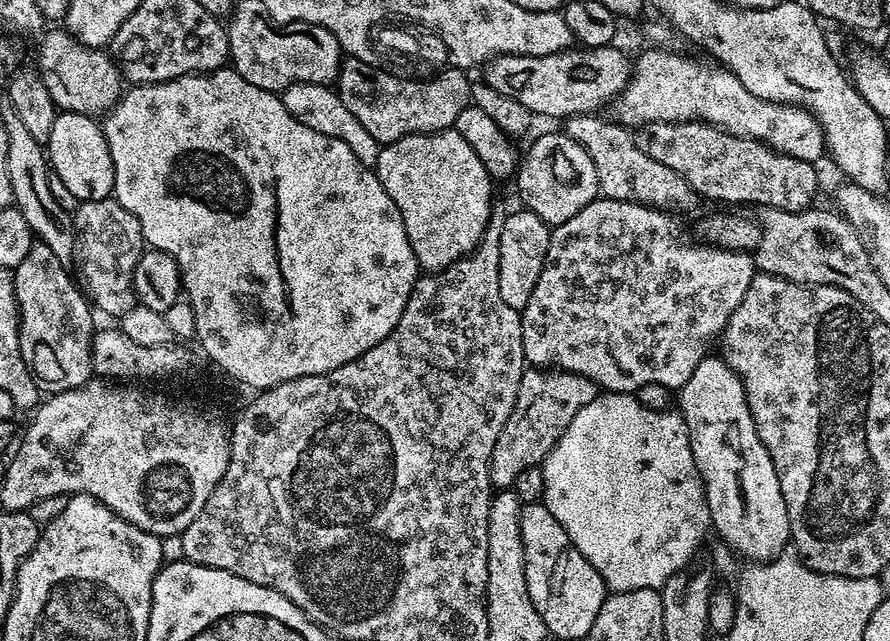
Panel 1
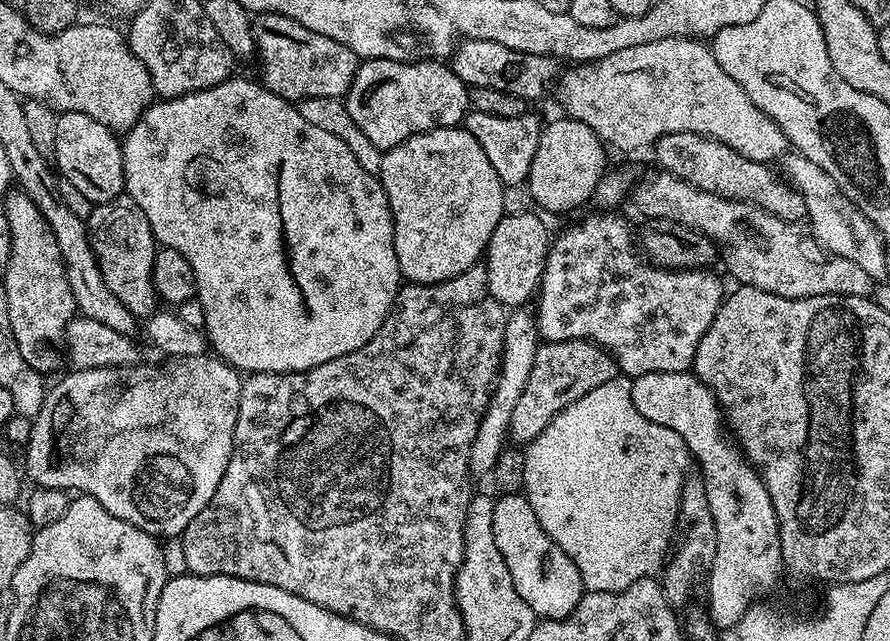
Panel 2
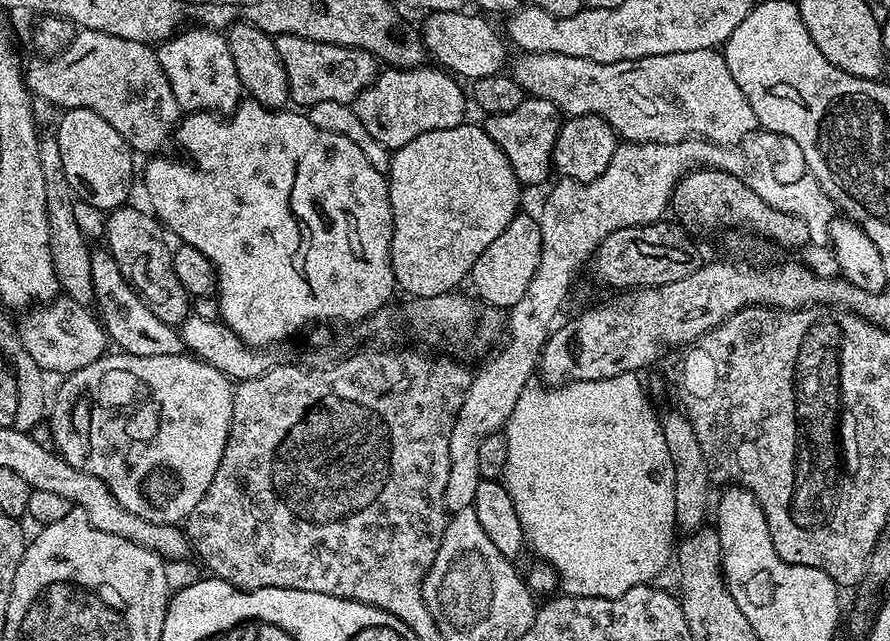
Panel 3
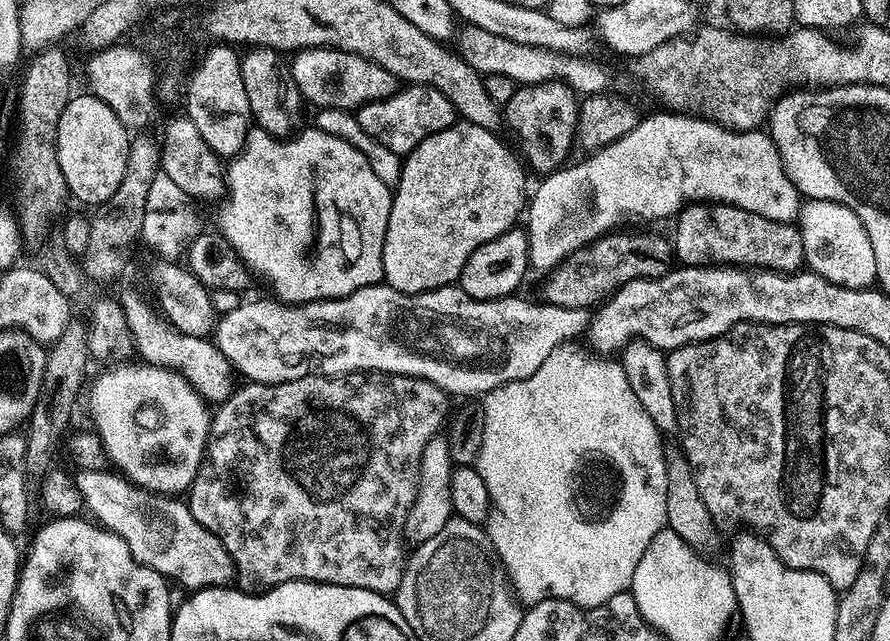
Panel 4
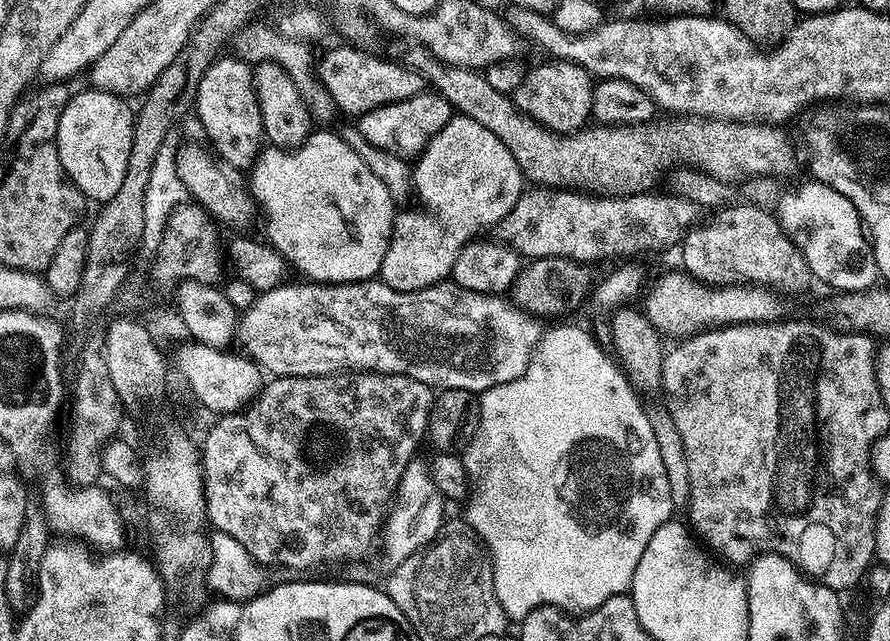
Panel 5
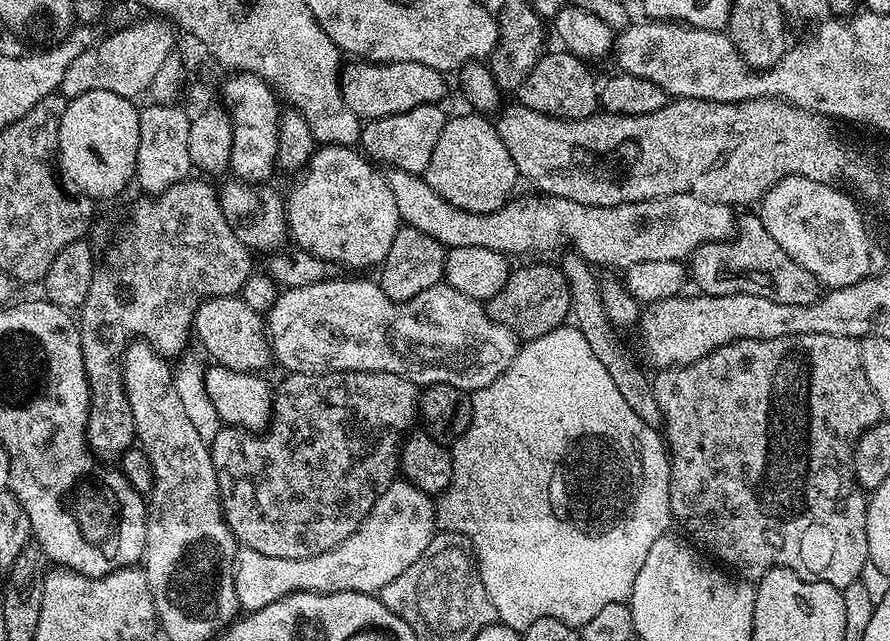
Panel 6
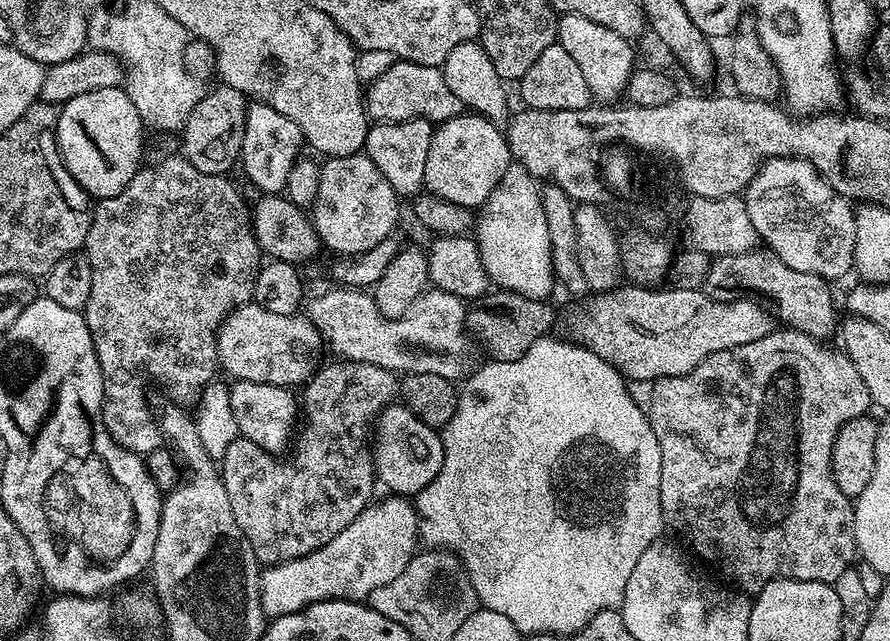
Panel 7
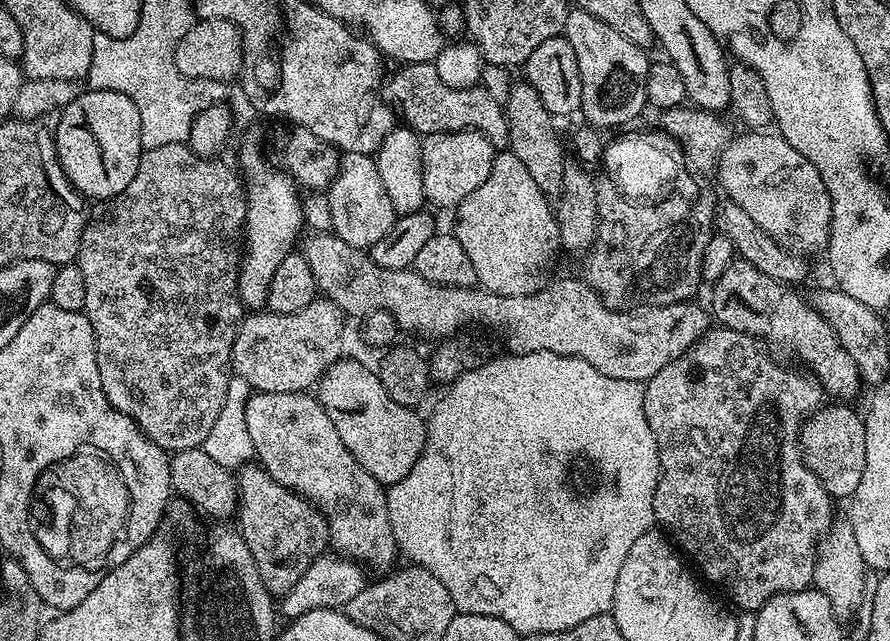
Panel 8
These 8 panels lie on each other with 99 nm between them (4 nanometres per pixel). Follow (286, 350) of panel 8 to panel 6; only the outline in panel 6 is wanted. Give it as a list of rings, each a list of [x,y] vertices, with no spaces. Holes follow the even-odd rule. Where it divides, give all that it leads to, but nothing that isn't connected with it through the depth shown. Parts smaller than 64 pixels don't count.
[[[219,296],[203,301],[196,309],[194,336],[204,343],[205,350],[213,356],[216,364],[230,370],[260,374],[274,360],[261,313],[250,310],[244,299],[236,296]]]

